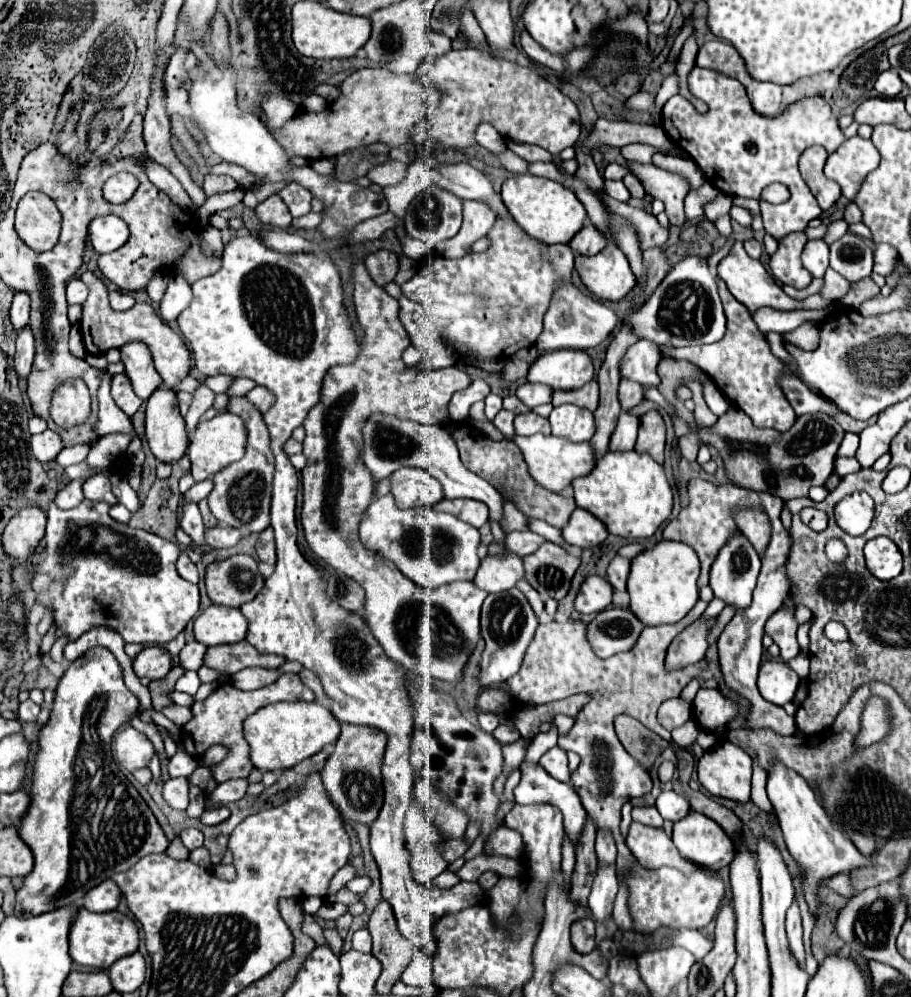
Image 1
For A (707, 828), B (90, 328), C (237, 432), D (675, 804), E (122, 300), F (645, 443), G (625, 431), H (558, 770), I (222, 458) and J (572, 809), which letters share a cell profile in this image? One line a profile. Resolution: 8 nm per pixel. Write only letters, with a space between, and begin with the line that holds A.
A
B
C I
D
E
F
G
H
J

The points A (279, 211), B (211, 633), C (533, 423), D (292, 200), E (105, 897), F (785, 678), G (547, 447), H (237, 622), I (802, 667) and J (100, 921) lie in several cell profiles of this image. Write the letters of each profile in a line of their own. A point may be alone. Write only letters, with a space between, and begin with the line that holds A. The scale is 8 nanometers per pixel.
A
B H
C
D
E
F
G
I
J

